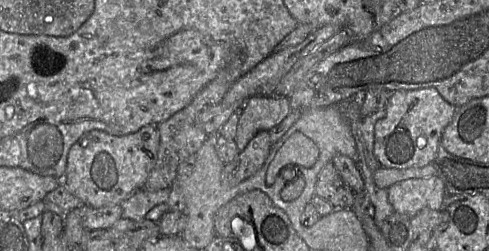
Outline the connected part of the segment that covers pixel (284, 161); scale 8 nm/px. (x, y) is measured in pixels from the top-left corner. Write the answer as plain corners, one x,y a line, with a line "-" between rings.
301,132
293,133
271,162
266,174
266,183
274,184
278,174
285,167
312,167
318,156
319,149
312,139

